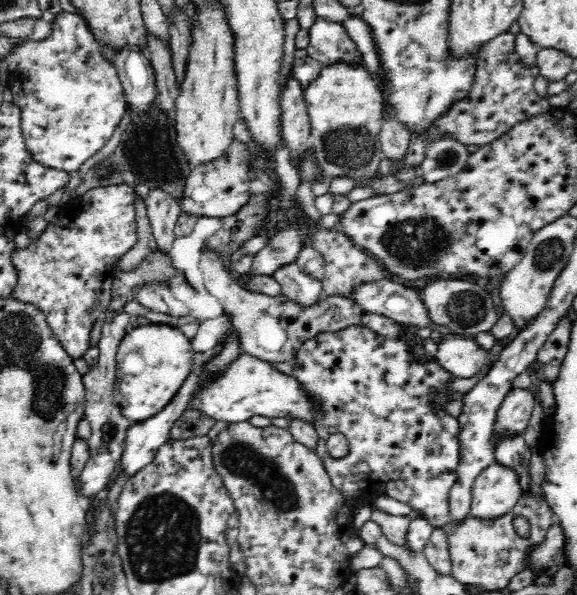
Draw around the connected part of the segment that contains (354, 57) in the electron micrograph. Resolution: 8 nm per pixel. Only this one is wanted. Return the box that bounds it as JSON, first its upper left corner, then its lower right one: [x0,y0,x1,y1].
[306,16,361,65]

